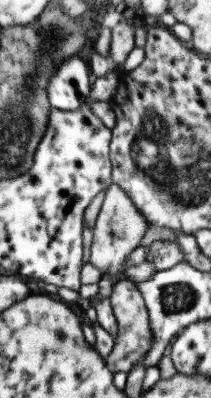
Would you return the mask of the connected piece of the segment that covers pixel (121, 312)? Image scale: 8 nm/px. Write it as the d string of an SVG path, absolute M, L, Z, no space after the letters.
M120 278L120 280L114 284L112 295L110 295L109 298L113 314L117 321L117 334L115 335L112 351L105 357L105 364L114 374L116 372L127 373L138 360L148 353L152 345L149 311L145 306L145 301L142 294L140 294L140 290L136 288L136 283L127 280L127 278Z

